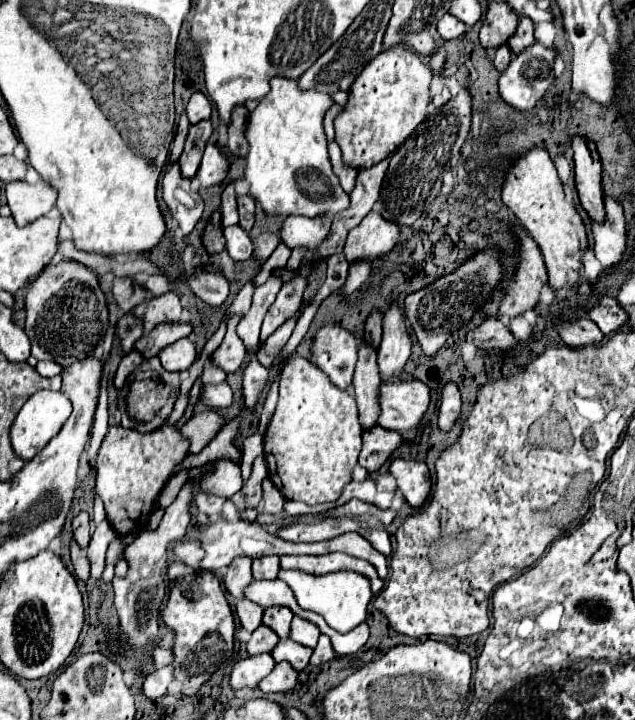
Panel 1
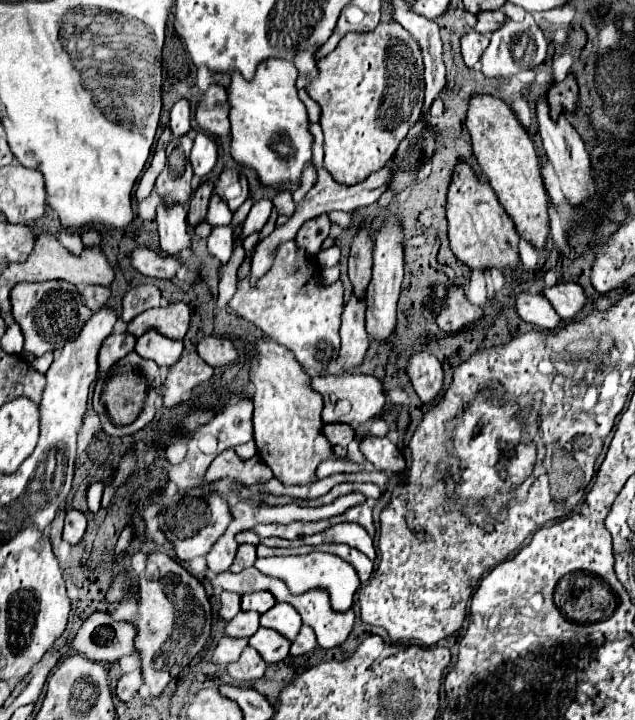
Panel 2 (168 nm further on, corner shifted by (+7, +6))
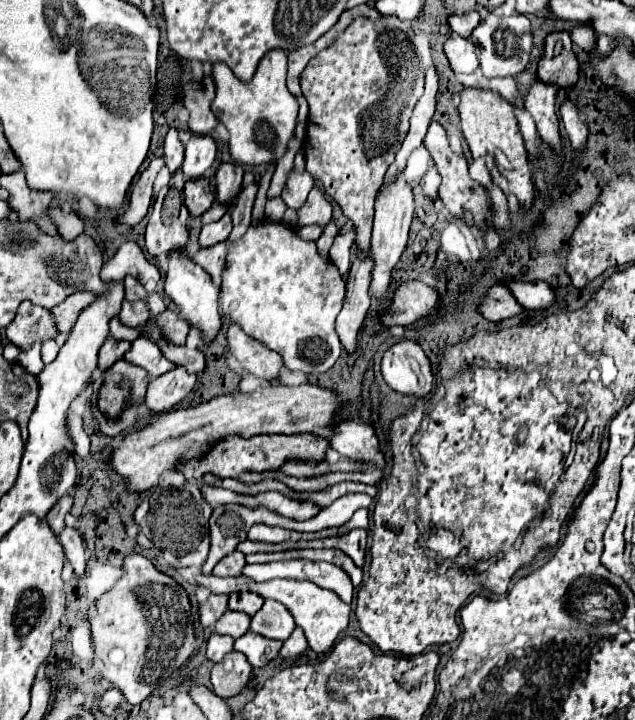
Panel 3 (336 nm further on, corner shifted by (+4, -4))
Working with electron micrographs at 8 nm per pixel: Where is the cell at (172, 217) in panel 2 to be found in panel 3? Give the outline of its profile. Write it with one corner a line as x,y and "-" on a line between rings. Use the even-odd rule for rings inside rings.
172,251
172,255
168,257
168,271
166,271
166,281
164,281
164,289
166,295
180,307
180,315
202,333
202,341
204,345
210,345
214,341
214,337
218,335
222,321
220,321
220,309
218,309
218,293
220,289
214,287
210,275
206,275
206,271
202,271
202,267
198,267
188,251

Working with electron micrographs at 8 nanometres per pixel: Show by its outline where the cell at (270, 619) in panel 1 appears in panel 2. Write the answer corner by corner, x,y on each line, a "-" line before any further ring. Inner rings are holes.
259,591
259,593
251,593
251,595
243,595
241,597
241,611
257,611
257,613
267,613
267,609
271,609
271,605
275,605
275,597
271,597
271,593
267,591

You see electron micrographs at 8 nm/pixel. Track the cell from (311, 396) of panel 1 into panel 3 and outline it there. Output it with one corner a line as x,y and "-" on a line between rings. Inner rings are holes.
232,321
228,325
228,349
238,359
246,373
252,373
260,379
274,381
284,367
282,359
274,351
266,351
266,347
252,337
248,337
242,329
238,329

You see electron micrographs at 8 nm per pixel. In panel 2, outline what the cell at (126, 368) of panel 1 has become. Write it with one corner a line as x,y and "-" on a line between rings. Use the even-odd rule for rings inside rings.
123,333
123,335
109,335
101,347
99,353
99,369
101,371
109,371
119,359
123,359
125,355
129,355
135,349
135,337

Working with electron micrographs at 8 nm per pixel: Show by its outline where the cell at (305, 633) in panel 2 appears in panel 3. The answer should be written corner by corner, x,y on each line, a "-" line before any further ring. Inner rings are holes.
294,627
294,631
290,633
290,639
286,639
286,643
282,643
280,657
296,657
302,651
306,651
306,647
308,647
308,643
306,643
306,639
302,635
302,629

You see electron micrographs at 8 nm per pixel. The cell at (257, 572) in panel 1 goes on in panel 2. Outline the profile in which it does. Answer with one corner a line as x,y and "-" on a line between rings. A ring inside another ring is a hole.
239,545
239,551
237,551
237,557
231,565
231,571
243,571
247,567
253,567
257,561
257,551
255,551
255,545

